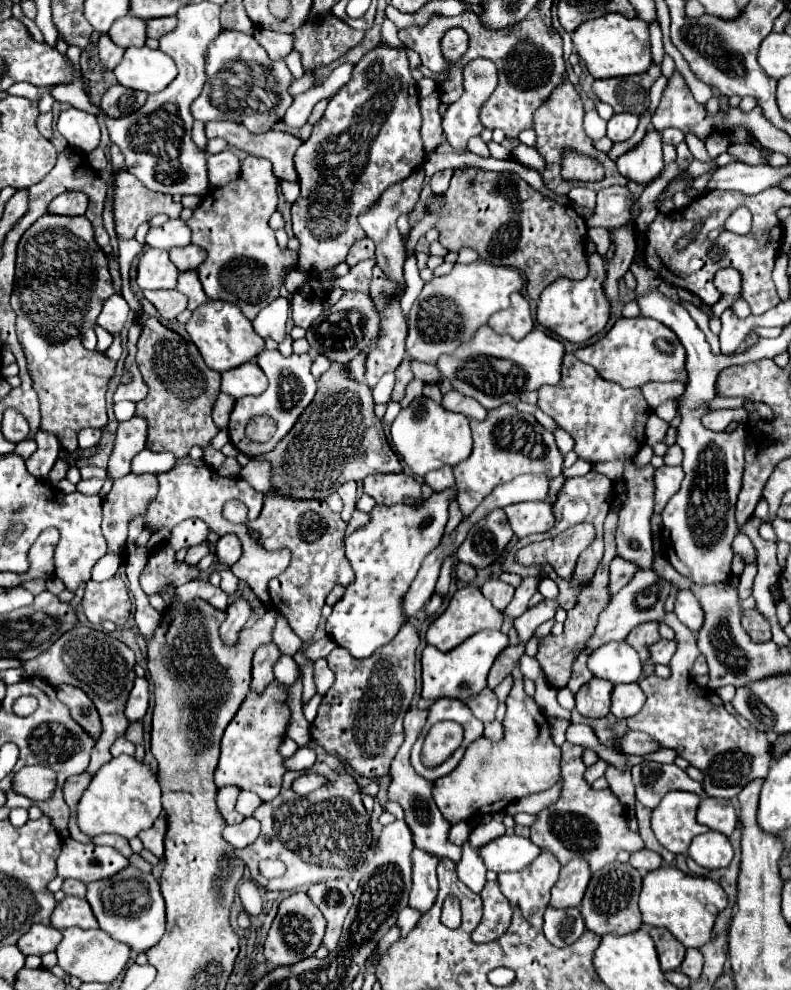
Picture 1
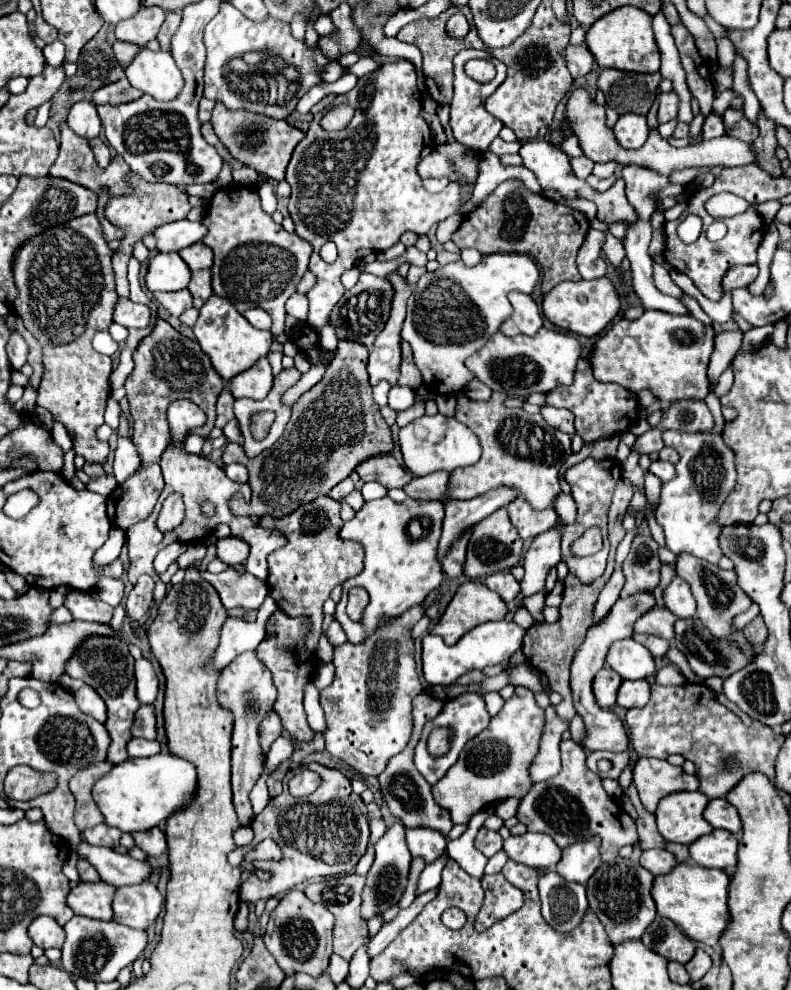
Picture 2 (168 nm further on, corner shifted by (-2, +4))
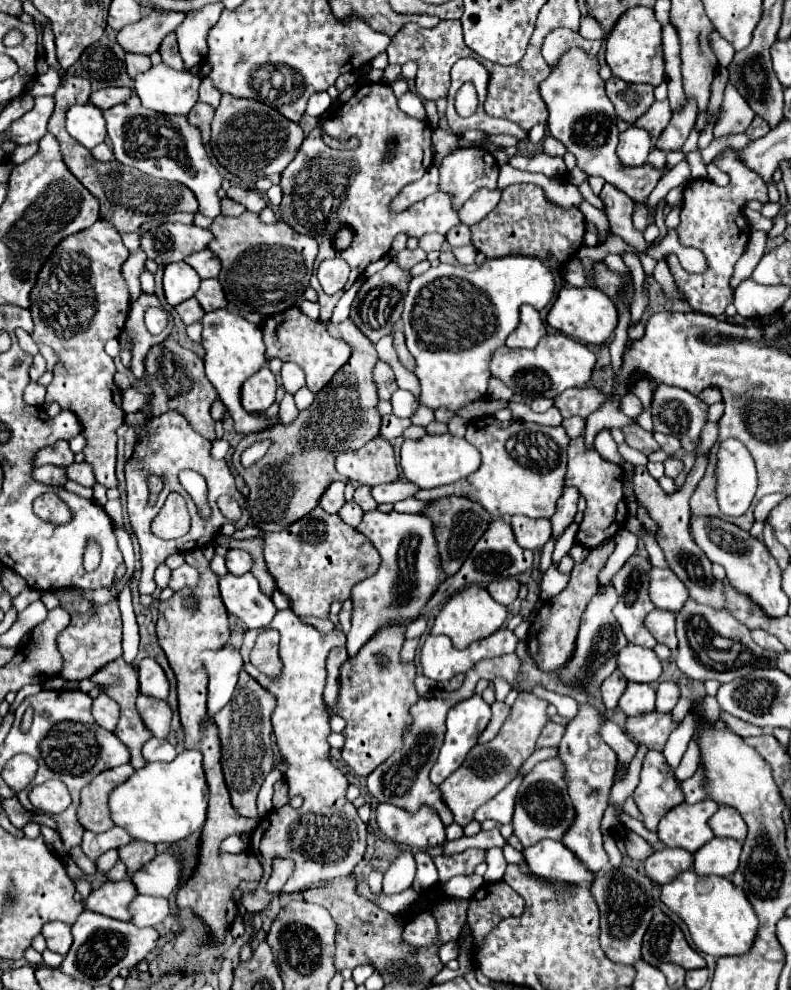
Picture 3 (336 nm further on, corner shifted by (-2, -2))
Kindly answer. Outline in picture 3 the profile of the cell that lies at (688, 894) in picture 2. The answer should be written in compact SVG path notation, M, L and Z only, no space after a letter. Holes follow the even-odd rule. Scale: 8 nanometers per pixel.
M683 871L671 883L661 887L661 901L687 923L695 947L705 953L723 957L723 955L745 955L757 935L757 915L751 907L745 891L735 887L725 877L699 877L695 871Z

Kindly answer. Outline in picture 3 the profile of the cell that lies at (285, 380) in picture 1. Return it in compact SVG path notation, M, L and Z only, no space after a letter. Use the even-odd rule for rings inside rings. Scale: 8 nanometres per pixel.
M261 441L261 443L255 443L255 445L251 445L243 455L241 455L241 461L243 461L243 465L245 467L249 467L249 465L253 465L257 459L261 459L263 455L265 455L265 451L269 449L269 441Z

